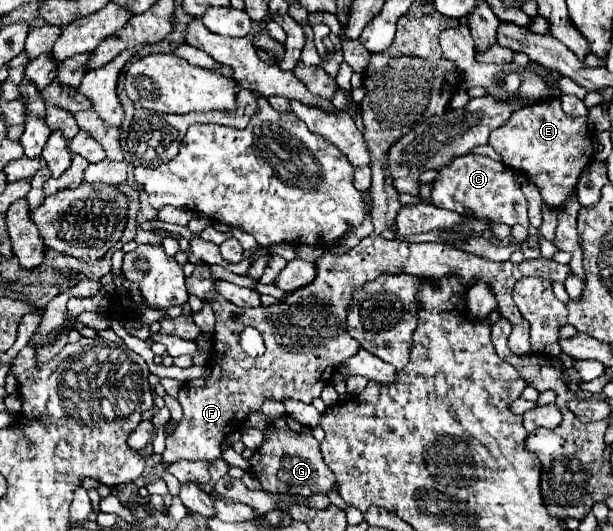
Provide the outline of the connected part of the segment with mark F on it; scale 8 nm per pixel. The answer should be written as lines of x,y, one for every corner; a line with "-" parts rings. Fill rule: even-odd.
369,235
365,239
361,239
359,245
355,245
353,249
349,249
347,253
339,255
339,253
331,253
325,251
317,261
317,275
315,281
311,281
307,287
299,287
293,293
287,293
285,299
281,299
277,305
259,305
259,307
235,307
233,303
221,299
221,295
215,291
216,279
212,276
210,267
207,265
197,266
193,275
185,279
187,290
189,293
199,297
201,300
205,298
213,303
213,311
217,317
215,323
215,337
213,337
213,351
211,351
211,375
205,379
203,387
181,387
177,399
183,407
183,421
177,425
175,433
171,437
167,437
167,449
163,453
163,461
167,463
175,463
179,459
187,459
187,461
215,461
221,457
221,443
225,439
225,435
233,433
239,429
239,425
243,425
241,421
247,417
247,413
257,411
261,407
261,403
271,397
271,399
285,399
285,397
293,397
299,399
303,403
311,403
315,397
321,395
323,387
329,383
331,375
337,371
339,363
345,363
345,359
353,357
359,351
359,343
355,343
355,339
351,339
351,335
347,335
347,311
353,299
353,291
363,287
363,283
377,279
383,273
409,273
409,275
417,275
417,277
429,277
429,279
441,279
441,277
459,277
463,287
469,287
471,283
479,283
485,281
495,299
497,299
497,307
501,317
509,319
513,331
509,335
509,349
515,355
527,355
531,345
529,345
529,327
527,327
527,319
523,319
523,315
519,315
519,309
515,307
513,301
513,287
519,279
535,275
541,279
547,279
549,283
565,283
571,269
569,265
559,265
555,261
547,261
547,259
533,259
533,261
523,261
519,265
505,261
505,263
495,263
477,255
469,255
465,251
453,249
451,245
445,243
407,243
407,241
387,241
379,235
-
243,327
255,327
263,341
265,341
265,355
251,359
245,357
243,349
239,347
239,331
243,331

